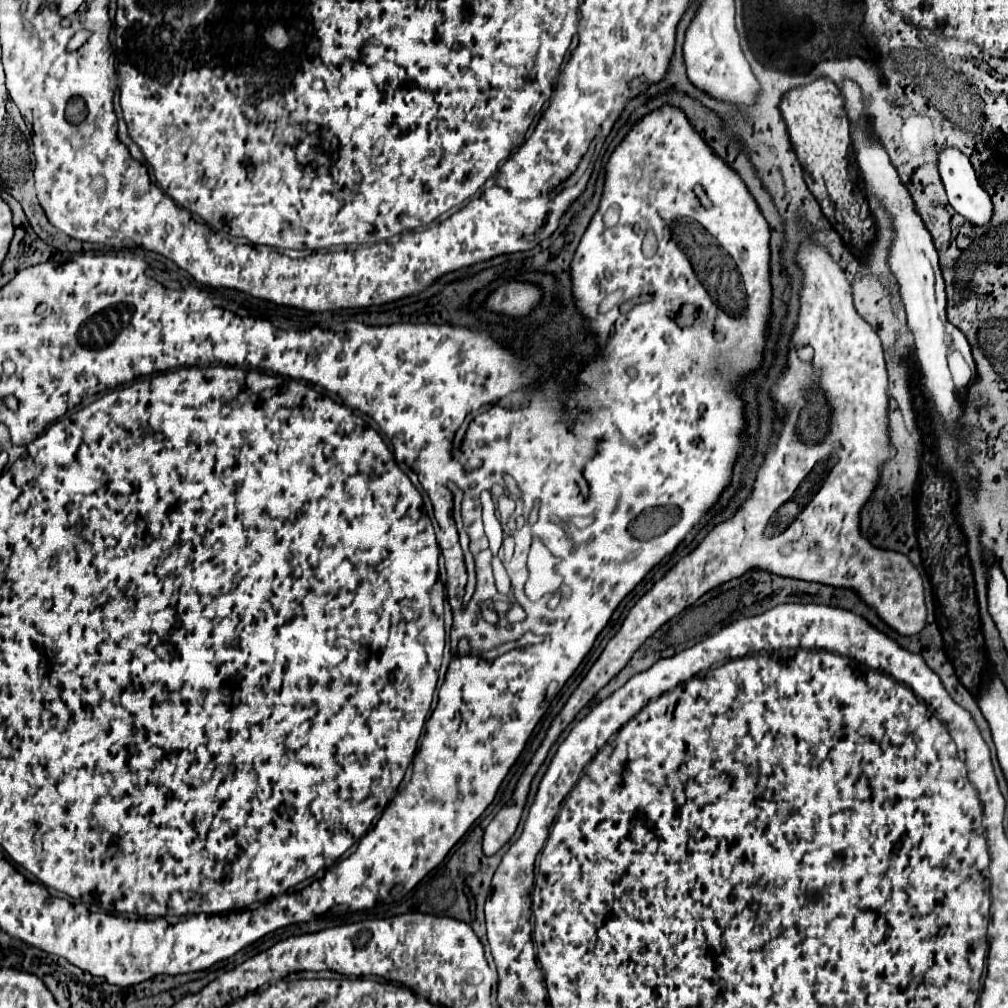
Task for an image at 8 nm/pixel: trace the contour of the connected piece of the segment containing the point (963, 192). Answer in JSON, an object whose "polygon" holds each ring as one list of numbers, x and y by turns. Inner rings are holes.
{"polygon":[[942,149,938,153,938,173,948,203,956,213,976,225,984,225,984,221,992,219,992,201,980,187,966,155,958,149]]}

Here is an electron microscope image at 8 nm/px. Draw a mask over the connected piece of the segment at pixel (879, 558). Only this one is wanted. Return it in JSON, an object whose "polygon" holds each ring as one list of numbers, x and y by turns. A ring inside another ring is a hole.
{"polygon":[[806,237,800,241,800,249,796,253,796,265,802,271,802,285,800,285,800,309,798,309,798,321,796,321,796,329,792,335,793,342,799,346,811,346,814,350,814,363,804,363,800,359,796,359,794,351,790,349,788,355,788,363,784,367,784,371,780,373,780,377,774,381,772,385,771,395,775,401,775,431,778,431,778,419,780,411,789,407,791,397,794,397,794,403,798,403,792,411,788,411,786,419,782,421,782,429,780,429,780,437,778,443,774,447,774,451,766,453,760,469,756,471,756,481,754,481,754,489,748,495,748,499,740,505,740,509,736,509,736,513,714,525,708,535,698,543,698,547,682,557,680,561,676,561,670,571,652,585,652,589,648,589,640,601,630,609,630,613,626,615,620,631,608,641,606,649,602,651,602,655,598,657,598,661,592,665,592,669,588,671,588,675,582,679,582,683,578,685,578,689,572,693,572,697,568,699,568,703,564,705,564,709,558,713,558,717,552,721,542,745,538,747,536,755,532,757,530,765,526,767,526,771,522,773,516,791,512,795,512,801,508,805,504,805,498,815,492,819,492,823,486,827,484,831,484,853,490,857,494,855,502,845,506,845,510,841,510,837,514,835,520,817,522,817,522,809,526,803,526,795,530,791,530,783,534,779,534,775,538,773,540,765,544,763,548,749,554,745,554,741,558,739,558,735,570,725,570,721,578,715,578,711,630,661,632,653,654,633,658,631,666,621,670,621,674,615,678,615,680,611,684,611,686,607,690,607,692,603,696,603,704,593,708,593,710,589,742,577,746,571,750,569,758,569,758,571,768,571,772,575,780,575,780,577,790,577,790,579,802,579,802,581,810,581,810,583,822,583,822,585,830,585,830,587,842,587,842,589,854,589,858,593,858,597,876,611,876,615,894,631,898,631,904,637,916,635,924,629,926,625,926,605,924,605,924,589,922,589,922,577,918,573,918,569,910,563,910,559,902,553,896,551,884,551,884,549,876,549,870,545,868,539,864,539,860,535,858,523,860,523,860,511,864,507,864,503,868,501,868,497,872,495,878,475,880,475,880,467,886,459,890,459,890,455,894,455,894,447,890,445,888,439,888,375,886,375,886,365,884,365,884,355,882,355,882,345,880,345,880,337,876,335,876,331,856,313,854,305,852,305,852,287,850,281,846,279,844,269,830,257,830,253,816,243,814,239],[810,383,816,383,820,387,820,391,824,391,828,395,830,407,832,407,832,431,830,435,816,447,808,447,804,443,798,441,796,433,794,433,794,425,796,425,796,417,800,407,806,405,804,401,804,387,808,387],[826,459,826,477,822,479,820,487,814,491,814,495,810,497,810,501,804,505,804,509,798,513,798,517,786,525,784,529,772,529,774,525,774,517,778,515,778,509,788,503,796,491,800,489,800,485,810,477,810,473,814,471,814,467,818,465,818,461]]}

